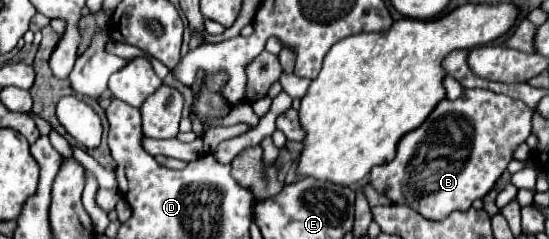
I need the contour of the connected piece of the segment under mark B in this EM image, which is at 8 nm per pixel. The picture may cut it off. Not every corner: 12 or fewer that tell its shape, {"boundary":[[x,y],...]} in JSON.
{"boundary":[[442,100],[368,182],[444,220],[490,192],[532,110]]}

